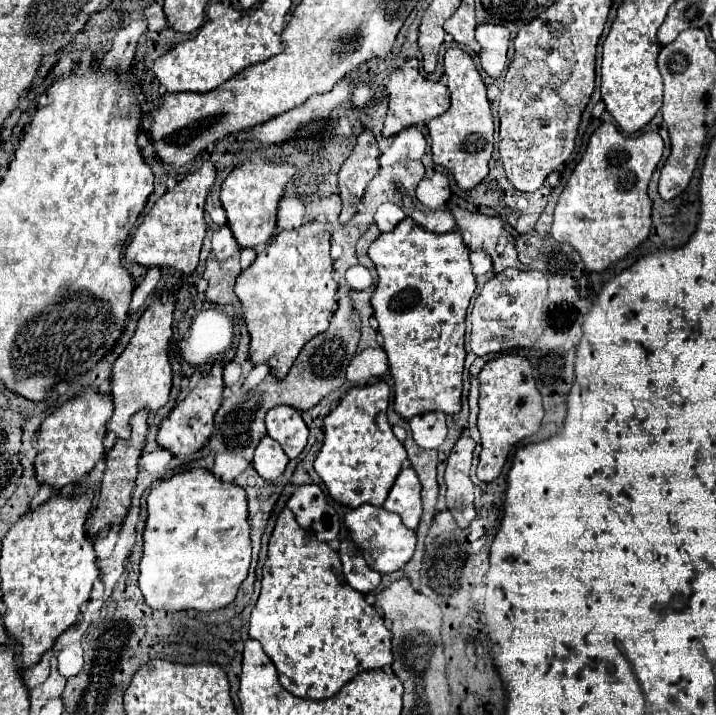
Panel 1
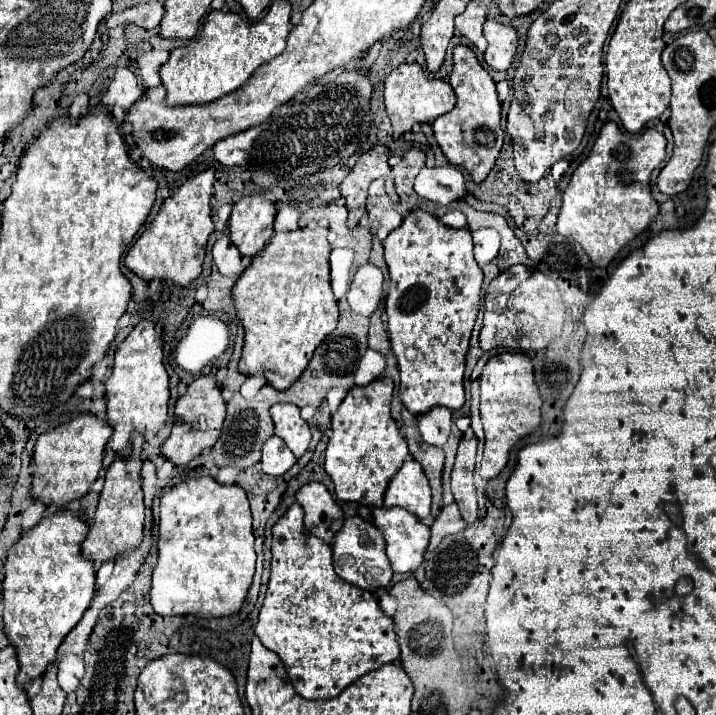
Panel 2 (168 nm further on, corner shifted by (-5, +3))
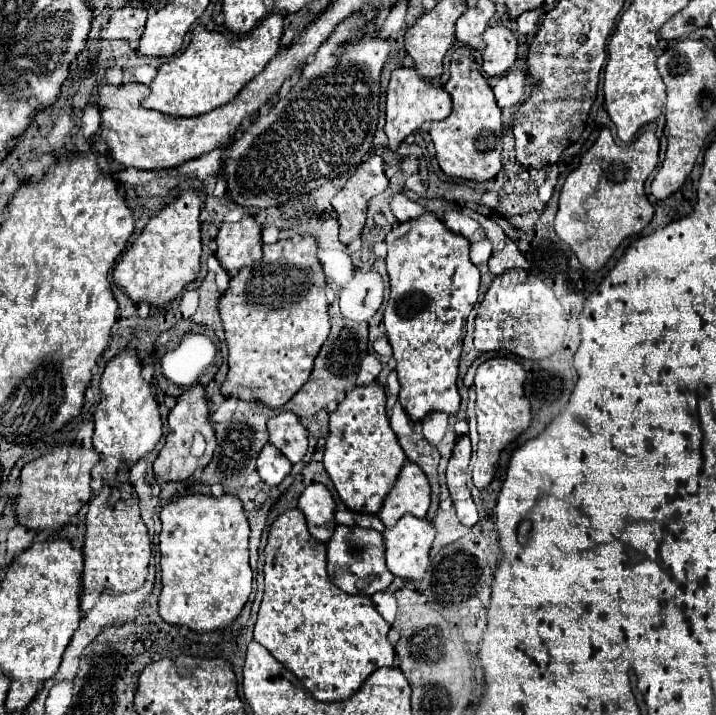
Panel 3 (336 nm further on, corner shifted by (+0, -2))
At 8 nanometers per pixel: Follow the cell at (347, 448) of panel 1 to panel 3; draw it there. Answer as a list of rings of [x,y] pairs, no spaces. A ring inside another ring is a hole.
[[[379,382],[355,386],[329,418],[329,438],[323,458],[341,502],[353,512],[377,514],[403,462],[405,454],[385,414],[385,388]]]

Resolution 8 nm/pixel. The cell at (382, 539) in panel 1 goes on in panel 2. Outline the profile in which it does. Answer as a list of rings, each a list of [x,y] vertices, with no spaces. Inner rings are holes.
[[[402,507],[372,509],[372,521],[386,539],[386,553],[394,573],[416,571],[430,543],[430,527]]]

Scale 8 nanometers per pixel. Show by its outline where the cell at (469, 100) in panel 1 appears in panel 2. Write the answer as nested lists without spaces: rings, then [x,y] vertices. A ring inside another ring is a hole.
[[[456,45],[454,47],[454,69],[450,73],[450,85],[458,97],[456,107],[440,115],[432,127],[434,127],[434,137],[446,155],[446,159],[452,165],[466,167],[466,171],[472,175],[476,183],[484,181],[490,169],[494,167],[500,149],[504,145],[504,131],[500,125],[500,101],[496,97],[496,87],[488,71],[478,63],[474,51],[466,45]]]

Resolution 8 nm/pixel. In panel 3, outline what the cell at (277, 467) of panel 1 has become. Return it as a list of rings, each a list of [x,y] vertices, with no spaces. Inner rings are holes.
[[[265,444],[257,458],[257,472],[265,484],[281,484],[281,480],[289,474],[291,462],[281,454],[273,444]]]

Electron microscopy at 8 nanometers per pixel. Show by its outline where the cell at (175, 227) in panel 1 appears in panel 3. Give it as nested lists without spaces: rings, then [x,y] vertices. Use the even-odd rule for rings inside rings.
[[[183,190],[173,204],[165,206],[149,220],[141,236],[123,254],[121,262],[115,264],[113,280],[133,302],[149,302],[151,306],[163,308],[199,276],[199,258],[203,254],[199,212],[205,196],[203,190]]]

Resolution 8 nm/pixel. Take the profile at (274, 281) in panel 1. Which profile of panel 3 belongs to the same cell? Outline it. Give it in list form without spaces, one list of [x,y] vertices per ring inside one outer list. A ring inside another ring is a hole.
[[[303,236],[299,242],[279,240],[263,246],[261,260],[251,268],[245,266],[231,278],[229,288],[219,300],[219,314],[229,346],[229,374],[221,392],[227,398],[259,400],[271,408],[283,406],[311,374],[313,360],[329,334],[327,312],[325,274],[317,258],[317,240]],[[255,274],[257,286],[249,290]]]

